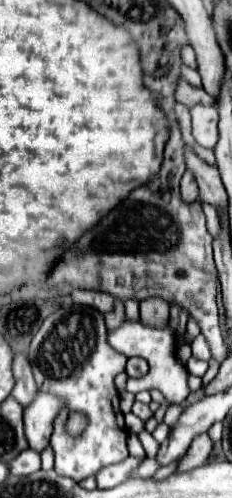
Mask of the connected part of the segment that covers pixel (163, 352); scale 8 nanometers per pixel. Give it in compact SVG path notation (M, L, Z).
M125 321L115 333L109 335L109 343L115 351L127 355L127 357L143 357L149 363L149 373L141 378L128 378L126 383L127 392L137 394L140 391L151 391L151 389L159 389L165 399L173 405L179 405L185 401L185 397L189 395L189 387L187 387L187 371L181 367L181 363L177 361L175 355L175 337L171 339L171 335L175 335L169 327L165 327L163 331L159 329L151 329L141 325L141 321L137 323L129 323Z

